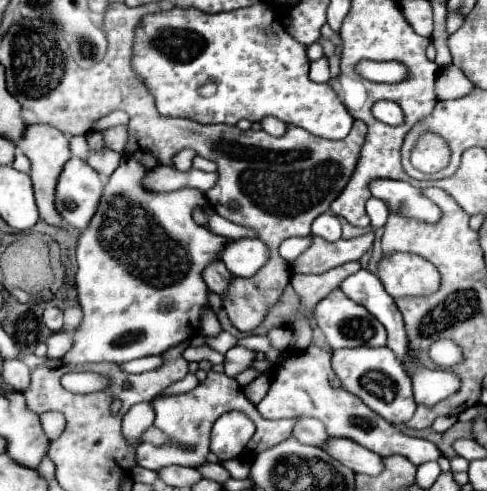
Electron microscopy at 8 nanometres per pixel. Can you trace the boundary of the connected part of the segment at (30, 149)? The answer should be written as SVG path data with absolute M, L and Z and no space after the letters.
M27 122L25 126L25 134L19 142L21 152L31 160L31 180L33 180L33 190L35 190L35 200L37 200L37 208L39 214L45 222L59 226L63 220L59 216L59 212L55 210L55 186L57 186L57 178L65 166L65 162L71 158L71 150L69 150L69 138L59 132L57 128L49 126L49 124L39 124L39 122Z

